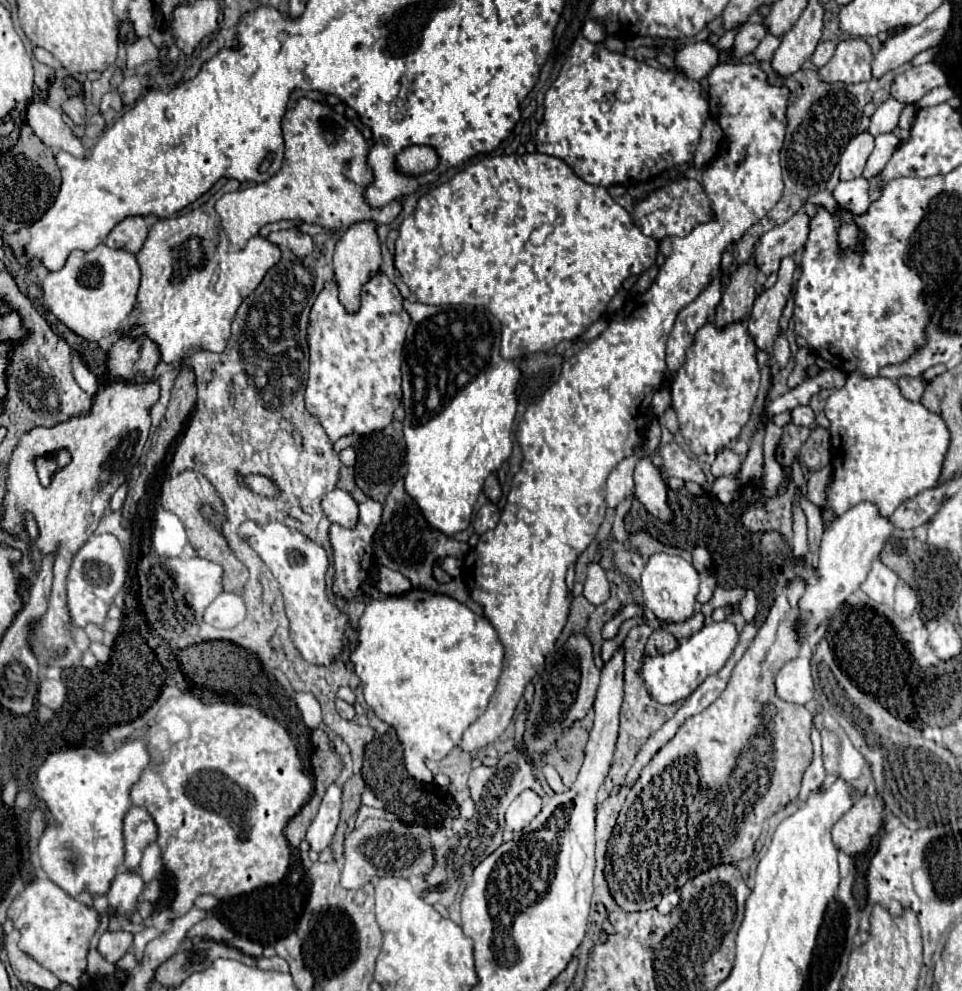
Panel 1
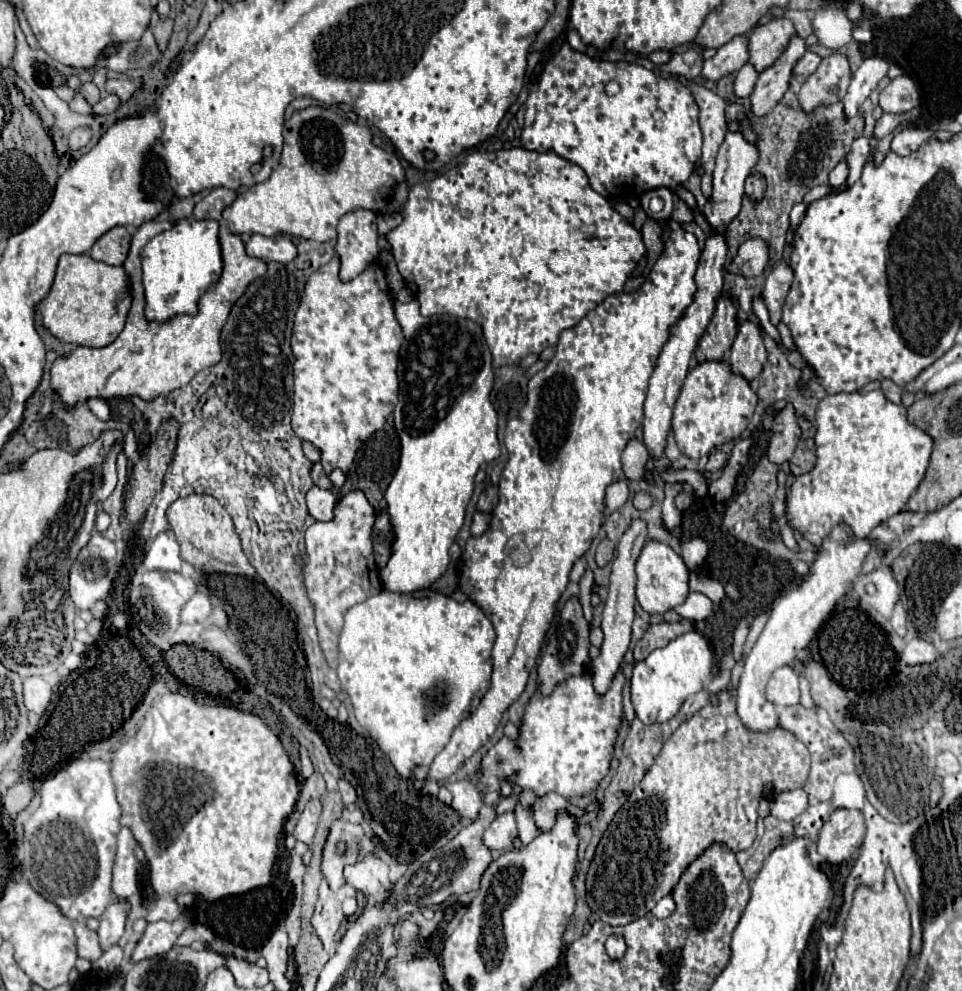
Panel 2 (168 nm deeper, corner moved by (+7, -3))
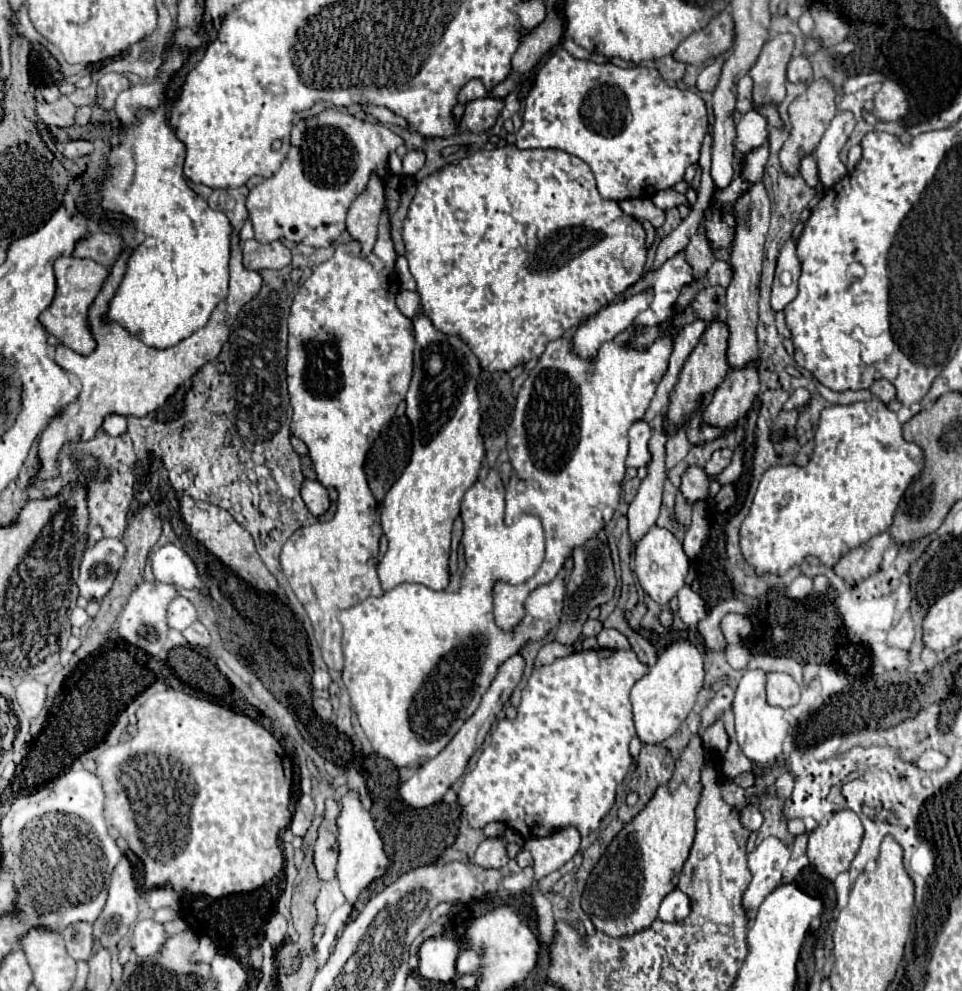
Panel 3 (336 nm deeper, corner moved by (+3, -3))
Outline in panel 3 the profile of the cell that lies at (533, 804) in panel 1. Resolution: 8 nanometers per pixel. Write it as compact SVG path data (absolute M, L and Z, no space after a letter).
M508 828L502 838L486 838L478 846L472 862L478 864L478 866L482 866L482 868L496 868L496 870L502 868L502 866L506 866L508 864L508 856L504 854L504 846L508 842L520 842L520 844L524 844L524 840L514 830Z

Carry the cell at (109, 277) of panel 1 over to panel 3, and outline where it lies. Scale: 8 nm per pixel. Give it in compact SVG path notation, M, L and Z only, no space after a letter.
M68 256L68 258L58 258L54 262L54 274L56 274L56 296L54 302L40 314L40 322L52 336L56 336L70 350L78 354L90 354L96 348L96 342L92 342L92 334L88 334L84 318L106 280L108 270L92 260L80 260Z

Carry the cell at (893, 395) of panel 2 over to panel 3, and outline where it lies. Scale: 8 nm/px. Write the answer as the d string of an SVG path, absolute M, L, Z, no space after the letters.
M876 380L872 386L870 386L870 392L874 398L882 400L884 404L888 404L890 400L896 398L896 388L888 382L888 380Z

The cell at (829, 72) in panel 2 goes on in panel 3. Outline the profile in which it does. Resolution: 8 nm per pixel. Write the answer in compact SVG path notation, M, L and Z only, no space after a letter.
M812 80L806 88L804 94L800 94L788 108L788 114L790 114L790 136L788 140L784 142L784 146L780 148L780 154L778 154L778 160L780 160L780 166L782 170L788 174L788 176L794 176L798 174L800 170L800 160L808 154L812 154L822 138L822 134L826 132L830 120L836 116L836 92L834 88L830 86L828 80Z

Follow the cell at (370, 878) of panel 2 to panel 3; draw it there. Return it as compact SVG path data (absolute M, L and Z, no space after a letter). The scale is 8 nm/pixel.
M348 790L348 794L344 794L340 798L340 816L336 820L338 826L338 866L336 866L336 878L340 882L340 890L346 896L346 900L350 904L356 902L360 890L364 890L376 876L382 876L386 872L388 866L388 858L382 850L382 838L378 836L376 828L374 828L374 820L370 818L370 812L362 806L360 796L356 790Z

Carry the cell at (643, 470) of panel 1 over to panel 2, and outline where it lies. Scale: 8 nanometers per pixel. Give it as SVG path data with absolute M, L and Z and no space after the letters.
M632 440L622 454L622 470L628 480L642 480L648 462L648 450L638 440Z

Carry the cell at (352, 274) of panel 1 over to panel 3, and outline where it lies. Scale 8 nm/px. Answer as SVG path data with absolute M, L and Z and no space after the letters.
M378 174L370 176L366 190L352 202L348 210L348 232L362 244L362 254L368 256L378 234L378 222L384 208L384 184Z

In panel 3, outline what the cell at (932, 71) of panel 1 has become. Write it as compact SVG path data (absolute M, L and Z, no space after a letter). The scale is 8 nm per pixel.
M884 80L882 88L874 94L874 116L880 122L896 122L908 112L904 90L892 80Z

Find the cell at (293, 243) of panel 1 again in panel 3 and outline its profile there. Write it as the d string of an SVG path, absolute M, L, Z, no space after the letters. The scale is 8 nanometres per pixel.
M246 240L242 244L242 254L244 254L244 266L248 270L278 270L290 264L292 254L290 250L282 244L282 242L270 242L270 244L262 244L256 240Z

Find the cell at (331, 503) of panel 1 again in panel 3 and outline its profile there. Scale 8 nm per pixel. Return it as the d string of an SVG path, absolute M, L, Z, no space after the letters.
M304 480L302 482L302 500L304 500L304 504L312 516L324 514L330 506L326 488L316 480Z

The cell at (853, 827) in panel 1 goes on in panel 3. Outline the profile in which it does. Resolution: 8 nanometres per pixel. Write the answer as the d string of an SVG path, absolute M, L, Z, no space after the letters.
M852 810L836 812L836 814L832 814L824 824L820 824L810 834L808 848L806 848L806 856L808 856L810 864L816 868L816 872L820 876L824 876L826 880L834 882L840 872L846 872L850 868L850 862L854 860L854 856L856 856L856 852L860 848L862 834L864 834L862 822L860 822L860 818Z

